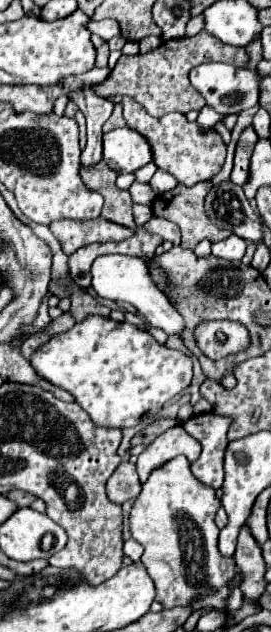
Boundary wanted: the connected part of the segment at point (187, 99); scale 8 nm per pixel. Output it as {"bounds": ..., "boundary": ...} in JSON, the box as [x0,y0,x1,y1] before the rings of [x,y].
{"bounds":[93,31,249,117],"boundary":[[[201,31],[193,37],[165,41],[157,49],[153,49],[145,55],[143,53],[121,55],[115,69],[109,73],[109,77],[101,85],[93,85],[93,91],[101,97],[129,95],[131,99],[141,103],[145,107],[145,111],[153,117],[161,117],[171,111],[177,111],[177,113],[189,113],[193,109],[201,111],[205,107],[205,99],[189,83],[189,71],[193,67],[197,67],[201,63],[209,63],[209,61],[221,61],[221,63],[229,63],[235,67],[245,67],[249,63],[249,55],[243,47],[225,45],[211,33]]]}

